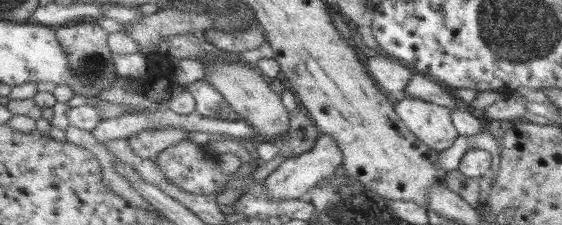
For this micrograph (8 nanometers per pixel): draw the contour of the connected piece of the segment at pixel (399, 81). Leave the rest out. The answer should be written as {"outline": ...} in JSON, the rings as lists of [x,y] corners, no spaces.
{"outline":[[[384,54],[370,57],[366,70],[380,90],[397,100],[402,98],[402,92],[414,73],[408,66]]]}

